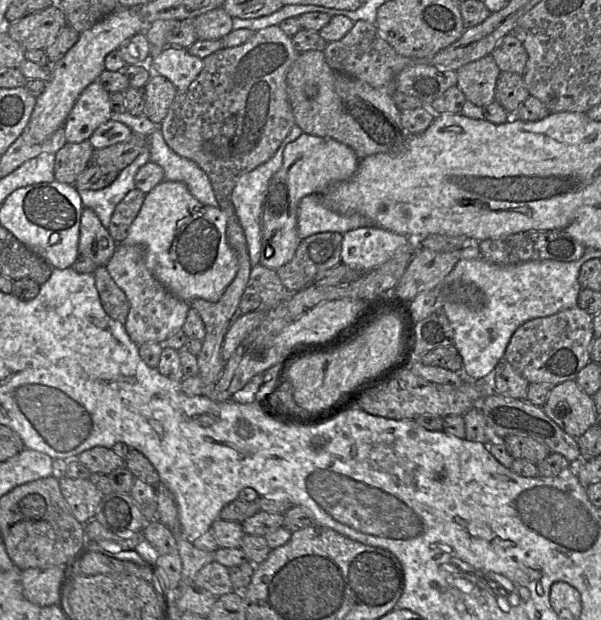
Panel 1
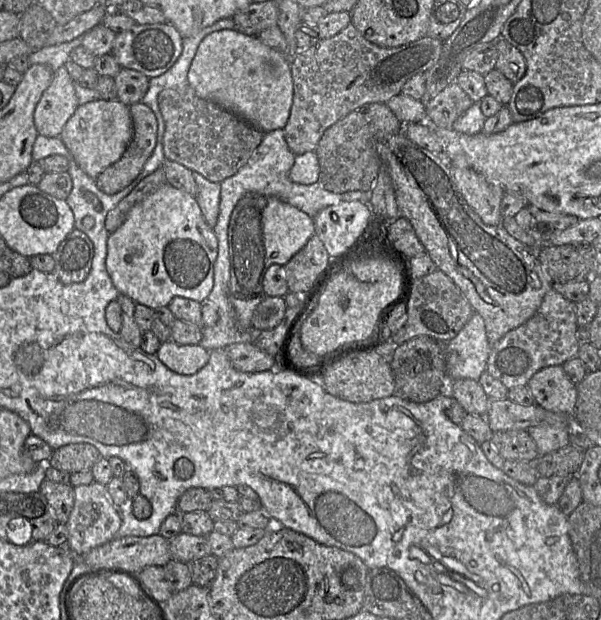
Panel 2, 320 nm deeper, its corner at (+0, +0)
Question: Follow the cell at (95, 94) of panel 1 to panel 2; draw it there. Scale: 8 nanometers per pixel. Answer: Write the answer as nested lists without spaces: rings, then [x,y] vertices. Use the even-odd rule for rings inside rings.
[[[61,66],[54,72],[50,86],[44,91],[36,105],[34,124],[38,134],[50,138],[59,137],[66,122],[74,114],[78,106],[74,81],[67,72],[66,67]]]

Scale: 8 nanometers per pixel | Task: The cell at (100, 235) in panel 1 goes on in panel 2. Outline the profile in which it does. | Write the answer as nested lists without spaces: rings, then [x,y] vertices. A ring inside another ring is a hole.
[[[74,228],[52,254],[55,262],[52,273],[63,284],[83,282],[91,270],[93,256],[92,241]]]

